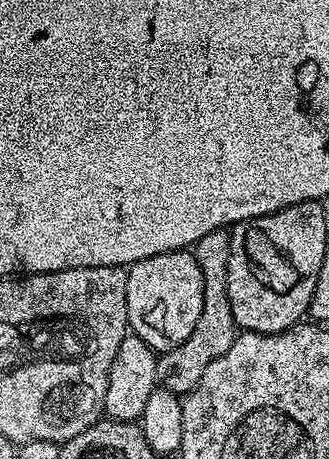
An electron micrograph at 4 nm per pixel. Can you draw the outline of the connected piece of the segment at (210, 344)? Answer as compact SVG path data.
M228 229L207 232L191 248L191 253L203 272L203 312L191 328L191 336L179 348L164 351L157 360L157 381L160 389L184 396L197 386L211 360L217 360L231 348L239 333L235 316L231 316L231 300L227 300L227 264L231 256L231 233Z

